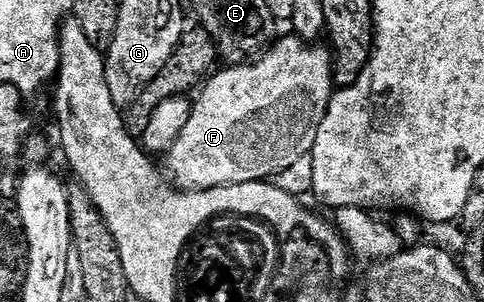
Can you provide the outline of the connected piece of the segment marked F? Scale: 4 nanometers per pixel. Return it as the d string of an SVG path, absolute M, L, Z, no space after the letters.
M288 34L283 40L282 37L275 39L268 51L265 54L259 55L253 62L247 62L237 66L226 66L223 67L223 72L215 71L205 81L205 84L207 83L206 89L199 94L198 101L196 99L193 101L190 109L190 117L188 118L188 126L184 126L184 130L180 130L180 138L176 138L176 142L171 146L168 153L170 172L174 175L175 180L173 183L182 190L197 190L199 188L219 188L225 184L235 184L236 182L270 180L276 174L280 174L280 170L288 170L288 166L293 166L298 159L309 156L311 150L314 149L316 134L320 130L320 122L324 122L324 114L328 110L330 100L334 97L336 91L334 62L331 49L329 47L320 47L317 43L305 42L298 35Z

